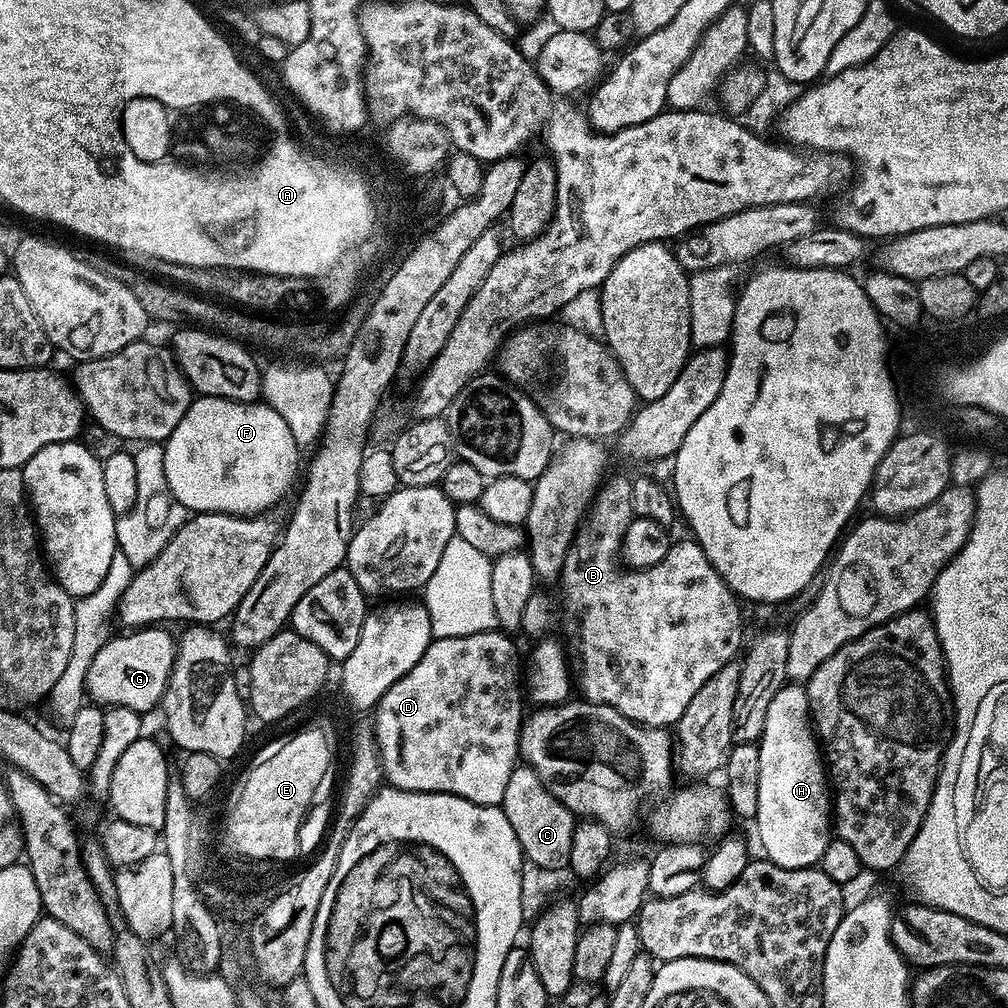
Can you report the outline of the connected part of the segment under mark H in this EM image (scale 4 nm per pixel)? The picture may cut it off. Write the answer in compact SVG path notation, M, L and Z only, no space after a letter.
M785 683L778 694L770 698L766 726L758 743L762 766L758 769L758 810L754 827L764 847L763 855L783 868L819 865L834 820L830 815L826 761L808 710L808 689L803 683Z

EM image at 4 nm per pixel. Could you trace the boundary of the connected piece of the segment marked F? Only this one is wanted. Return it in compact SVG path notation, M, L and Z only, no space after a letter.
M217 396L193 399L182 422L168 435L163 445L166 482L172 497L189 513L225 512L227 516L259 517L272 508L288 492L296 480L300 452L290 426L267 403L239 404L237 400L223 400Z

